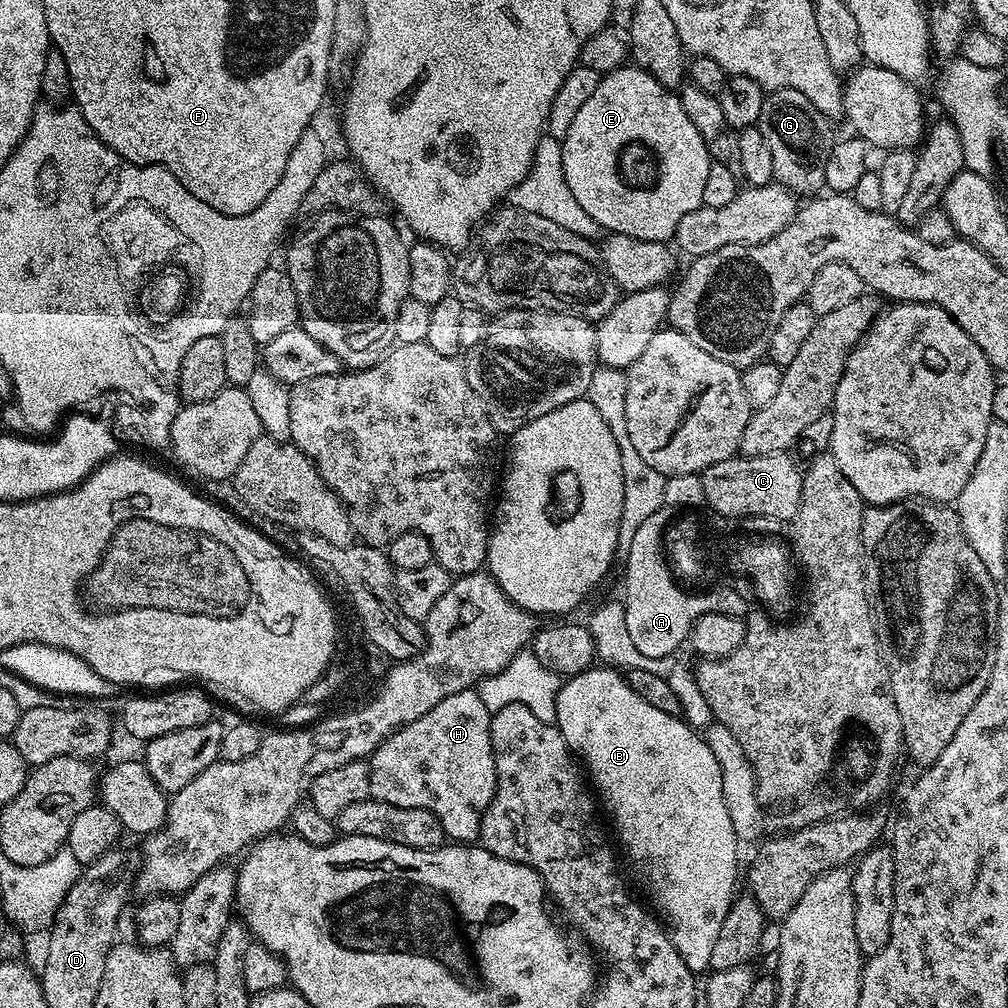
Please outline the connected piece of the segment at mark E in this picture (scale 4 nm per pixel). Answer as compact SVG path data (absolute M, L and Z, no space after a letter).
M635 66L616 68L601 75L594 94L590 94L589 100L578 110L578 115L574 117L574 122L570 122L570 130L566 130L566 138L562 142L562 170L566 174L566 186L570 186L570 194L574 194L578 206L582 206L582 210L586 210L586 214L590 214L590 218L594 218L594 222L598 222L605 233L617 232L643 240L668 242L675 237L678 222L682 222L686 214L701 208L702 189L706 186L706 174L710 174L713 163L712 155L706 150L706 142L702 142L702 134L694 127L694 122L690 122L686 110L682 110L679 95L673 89L660 85L658 78L654 78L646 70Z

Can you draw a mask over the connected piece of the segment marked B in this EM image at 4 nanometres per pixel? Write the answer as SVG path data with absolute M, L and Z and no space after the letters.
M611 666L590 667L561 683L554 724L568 743L568 749L582 764L584 759L583 767L586 772L588 767L587 775L590 780L592 775L595 791L598 796L600 791L599 799L602 804L604 799L616 823L620 844L633 870L648 887L653 902L660 907L659 915L666 921L666 931L678 954L682 954L682 962L690 966L693 974L707 973L714 941L722 930L722 922L726 922L726 914L737 891L738 841L722 794L722 770L718 758L714 758L703 735L691 728L687 720L662 714L662 710L650 706L650 702L639 696L628 685L627 679Z

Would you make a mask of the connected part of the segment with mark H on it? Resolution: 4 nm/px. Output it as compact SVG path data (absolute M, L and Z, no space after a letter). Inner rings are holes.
M467 688L450 698L442 698L434 710L422 714L409 724L403 724L373 750L368 760L370 797L378 802L390 802L399 808L421 808L435 814L442 822L445 837L452 842L472 842L480 835L480 820L496 793L496 752L490 738L493 713L486 710L479 691Z

